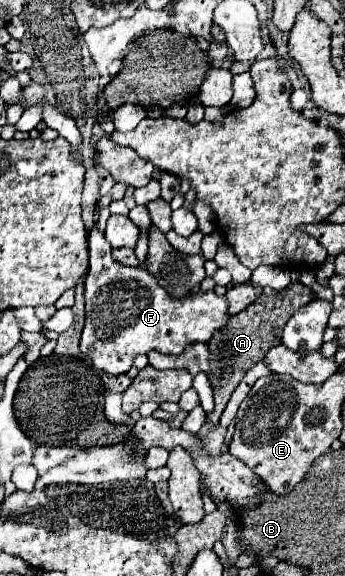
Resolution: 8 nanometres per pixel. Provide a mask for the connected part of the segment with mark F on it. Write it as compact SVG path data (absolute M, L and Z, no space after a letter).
M96 228L88 236L90 246L90 270L84 280L84 296L86 296L86 324L80 338L80 352L90 356L98 370L108 374L126 374L132 368L132 360L138 354L148 354L150 350L158 350L164 354L182 354L186 344L190 342L208 342L210 336L226 326L226 300L210 292L198 292L196 296L188 294L182 300L170 298L164 288L158 286L156 278L144 268L122 266L112 258L112 246L106 242L104 234Z

